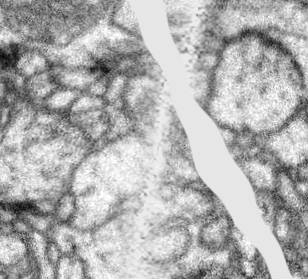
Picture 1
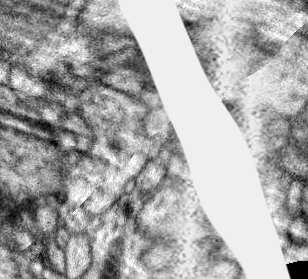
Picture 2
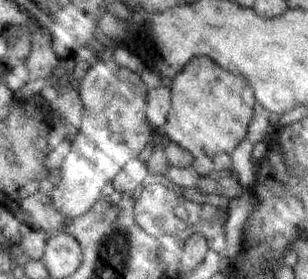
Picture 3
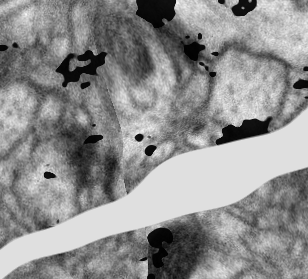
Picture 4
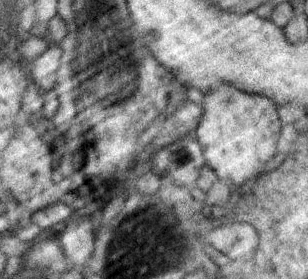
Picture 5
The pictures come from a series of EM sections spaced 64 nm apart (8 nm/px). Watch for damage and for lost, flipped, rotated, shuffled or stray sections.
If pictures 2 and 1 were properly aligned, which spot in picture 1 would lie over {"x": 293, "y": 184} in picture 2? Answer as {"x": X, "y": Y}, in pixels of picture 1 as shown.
{"x": 276, "y": 202}

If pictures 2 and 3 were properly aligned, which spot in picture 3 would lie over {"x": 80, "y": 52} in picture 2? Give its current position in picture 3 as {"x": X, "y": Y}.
{"x": 95, "y": 28}

